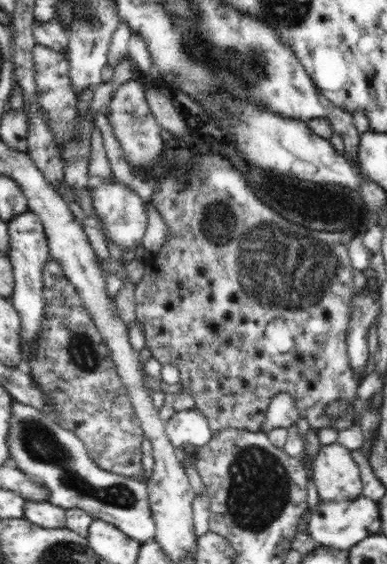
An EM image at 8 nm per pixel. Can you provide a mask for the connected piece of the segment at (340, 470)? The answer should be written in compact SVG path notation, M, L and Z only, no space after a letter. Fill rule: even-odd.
M338 442L320 448L312 470L313 482L322 502L354 500L362 494L359 466L351 452Z

